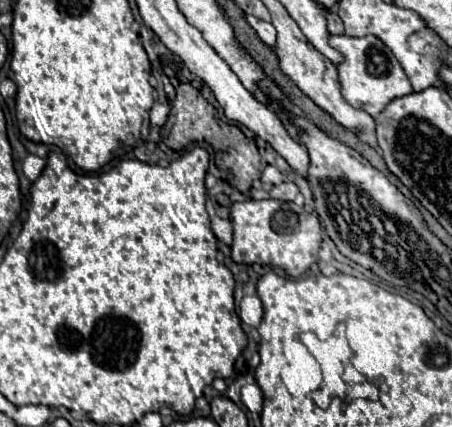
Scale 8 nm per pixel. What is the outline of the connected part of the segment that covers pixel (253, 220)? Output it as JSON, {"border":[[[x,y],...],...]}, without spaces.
{"border":[[[245,200],[231,206],[233,244],[231,258],[239,264],[261,264],[285,270],[289,276],[303,276],[319,260],[321,224],[315,212],[305,212],[295,202],[281,200]]]}

